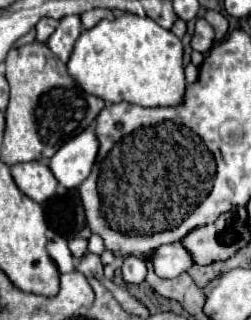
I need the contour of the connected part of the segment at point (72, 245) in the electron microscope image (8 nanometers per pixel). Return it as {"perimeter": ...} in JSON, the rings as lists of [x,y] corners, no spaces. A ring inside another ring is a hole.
{"perimeter":[[[73,237],[73,239],[69,241],[69,249],[71,249],[73,257],[81,259],[81,257],[87,253],[87,241],[85,241],[85,239],[79,239],[79,237]]]}

